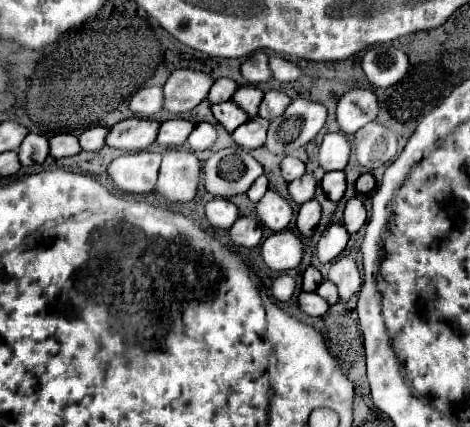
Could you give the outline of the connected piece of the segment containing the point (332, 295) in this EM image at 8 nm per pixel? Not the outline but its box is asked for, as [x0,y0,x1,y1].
[316,280,338,304]

